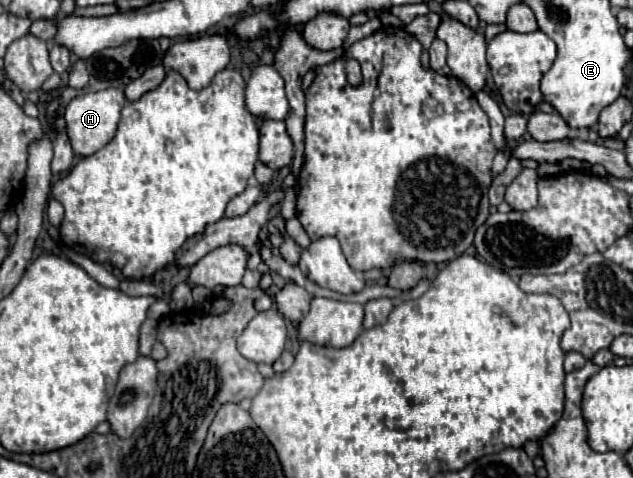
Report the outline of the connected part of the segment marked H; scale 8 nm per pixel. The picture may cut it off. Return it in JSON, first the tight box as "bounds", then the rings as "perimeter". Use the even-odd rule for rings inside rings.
{"bounds":[64,89,126,157],"perimeter":[[[102,89],[102,91],[78,95],[66,105],[66,111],[64,111],[66,133],[70,137],[72,151],[78,157],[94,155],[98,149],[102,149],[114,137],[114,129],[120,121],[120,111],[122,111],[124,103],[126,103],[126,97],[120,89]]]}

